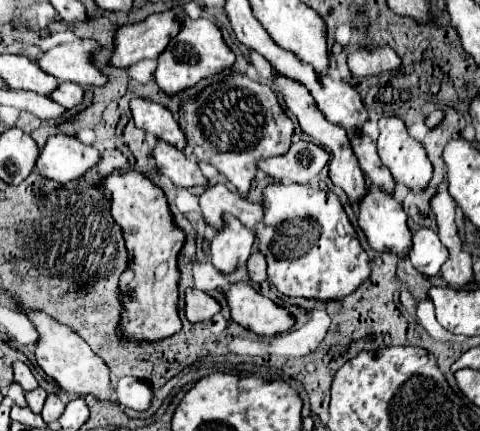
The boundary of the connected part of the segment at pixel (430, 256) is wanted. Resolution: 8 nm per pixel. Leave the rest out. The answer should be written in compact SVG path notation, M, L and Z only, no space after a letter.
M419 228L413 234L409 260L423 276L437 276L447 256L447 248L443 248L443 244L437 238L437 232L433 232L431 228Z

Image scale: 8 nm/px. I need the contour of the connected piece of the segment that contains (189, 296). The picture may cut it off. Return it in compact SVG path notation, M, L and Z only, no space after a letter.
M189 288L185 292L185 316L189 322L195 324L195 322L211 320L219 310L221 310L221 306L213 296L209 296L197 288Z

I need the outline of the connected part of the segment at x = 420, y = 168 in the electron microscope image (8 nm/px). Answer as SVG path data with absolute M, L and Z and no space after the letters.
M397 116L381 118L379 120L379 132L381 134L379 134L379 140L377 140L377 150L379 150L381 162L391 170L395 182L407 186L415 194L423 192L427 188L429 180L431 180L431 174L433 174L433 166L427 158L425 148L407 134L407 128L405 128L403 120L397 118Z

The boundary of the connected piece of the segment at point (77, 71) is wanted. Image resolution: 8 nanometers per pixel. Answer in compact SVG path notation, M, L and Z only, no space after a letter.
M75 40L51 48L37 64L43 72L55 76L61 82L75 82L93 88L105 86L109 82L109 76L93 66L93 56L99 50L101 46L95 40Z

